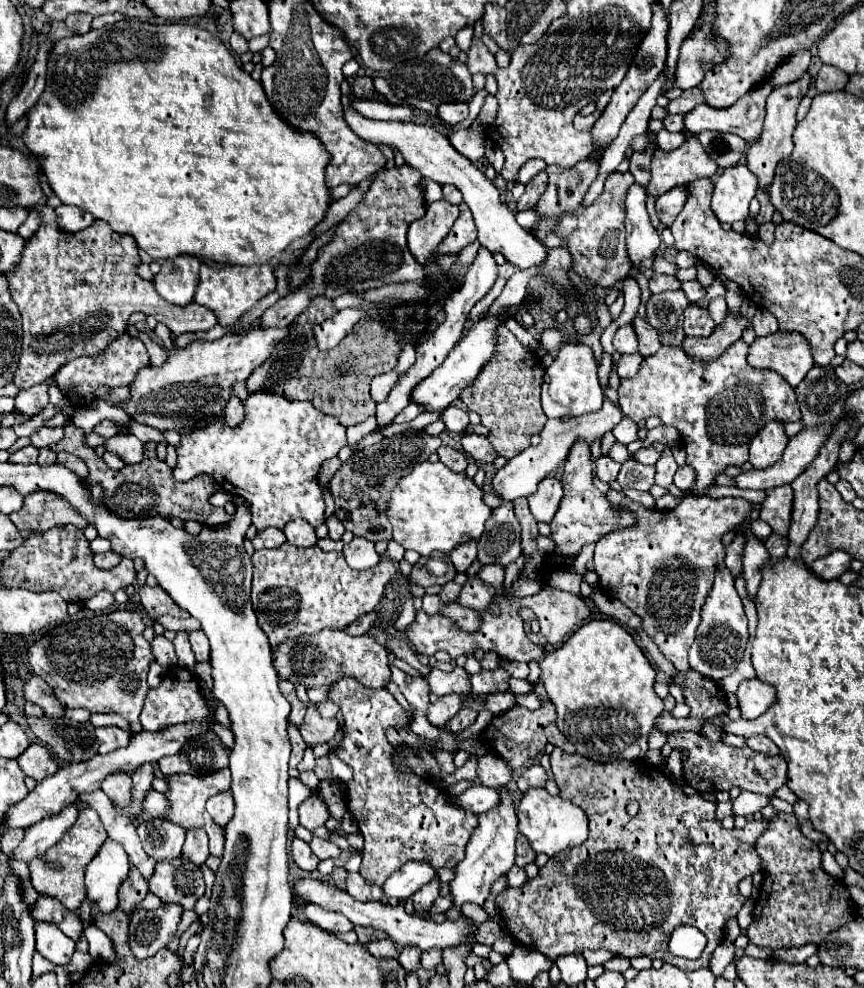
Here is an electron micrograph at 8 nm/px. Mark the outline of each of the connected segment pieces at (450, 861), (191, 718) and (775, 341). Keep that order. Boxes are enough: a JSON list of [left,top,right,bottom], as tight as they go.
[[329,678,479,886],[141,668,211,732],[749,332,815,388]]

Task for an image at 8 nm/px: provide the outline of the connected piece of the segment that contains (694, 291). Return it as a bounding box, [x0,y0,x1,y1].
[681,280,705,302]

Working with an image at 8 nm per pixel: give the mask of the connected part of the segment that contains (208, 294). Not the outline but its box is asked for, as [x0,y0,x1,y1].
[195,264,275,326]

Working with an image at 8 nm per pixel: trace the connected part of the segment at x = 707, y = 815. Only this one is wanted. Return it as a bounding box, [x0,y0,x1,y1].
[495,748,769,970]

